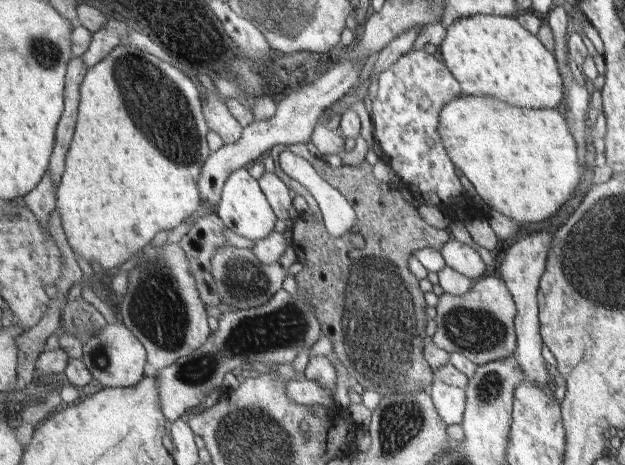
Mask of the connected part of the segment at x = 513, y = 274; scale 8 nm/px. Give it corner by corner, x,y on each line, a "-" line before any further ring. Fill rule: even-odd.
554,230
537,231
529,234
525,238
519,239
506,252
503,264
500,268
502,276
506,278
514,298
519,306
517,318
517,331
519,338
519,350
514,356
520,361
521,367
527,372
526,384
544,384
550,382
550,372
548,364
544,358
545,336
541,319
541,304
539,302
539,292
543,276
547,273
551,248
553,247
557,232

